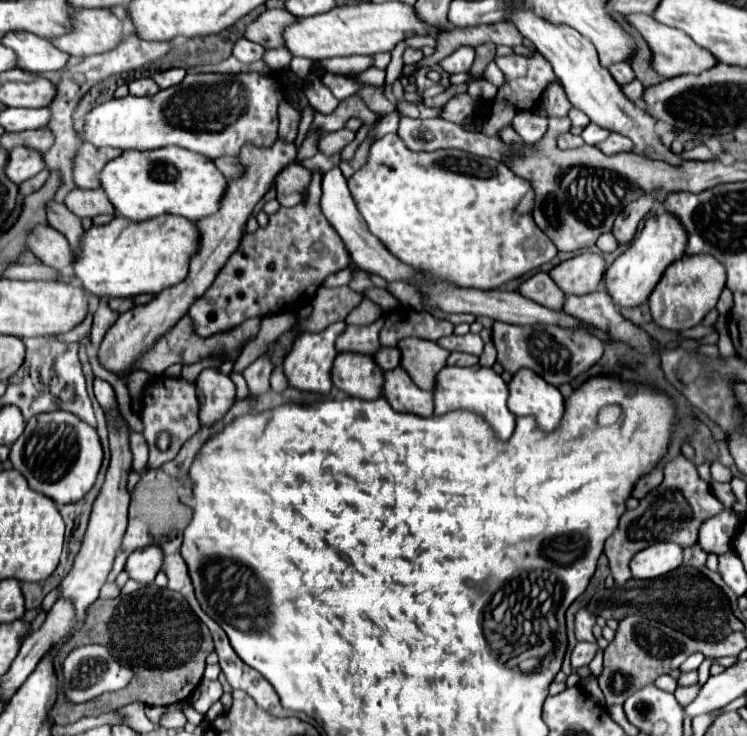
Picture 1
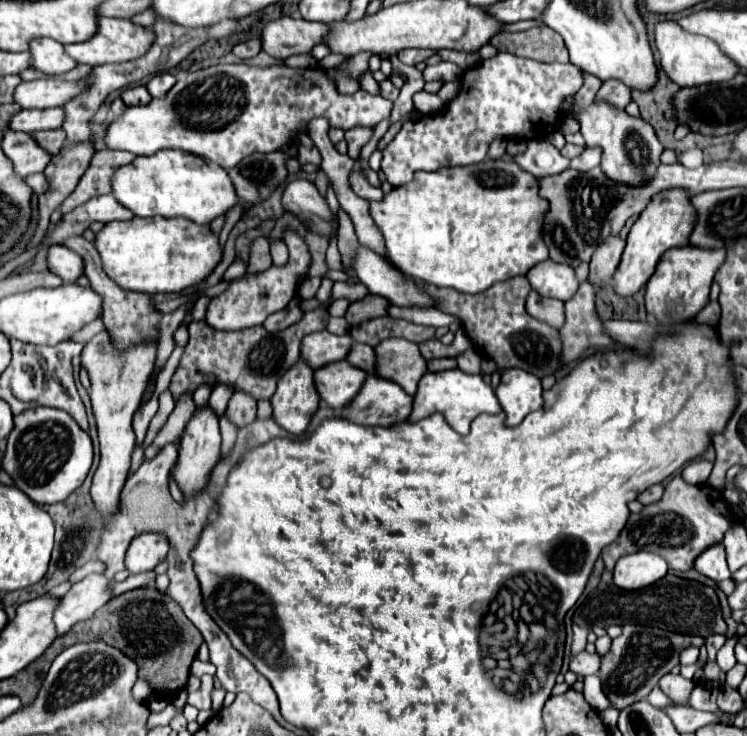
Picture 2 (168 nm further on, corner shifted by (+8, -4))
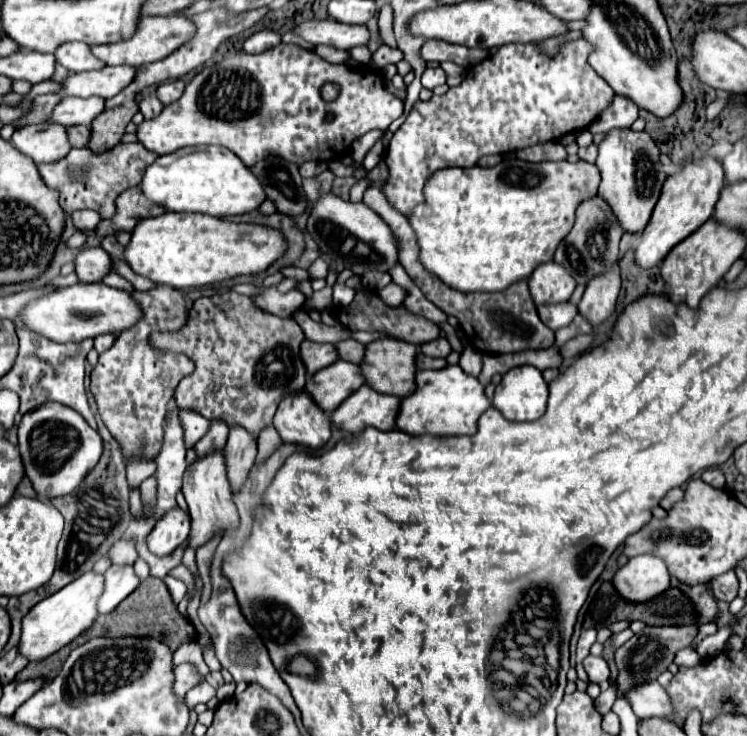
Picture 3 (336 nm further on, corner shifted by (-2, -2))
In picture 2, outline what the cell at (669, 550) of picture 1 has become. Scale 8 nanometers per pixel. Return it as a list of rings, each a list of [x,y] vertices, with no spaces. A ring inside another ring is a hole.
[[[632,553],[622,557],[614,567],[614,585],[620,589],[644,589],[668,573],[666,561],[656,553]]]

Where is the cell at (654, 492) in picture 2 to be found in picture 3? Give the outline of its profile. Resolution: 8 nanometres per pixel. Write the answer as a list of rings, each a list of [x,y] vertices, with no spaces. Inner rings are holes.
[[[676,487],[676,489],[668,491],[668,493],[666,493],[666,497],[660,501],[660,507],[668,511],[676,501],[680,501],[680,499],[682,499],[682,495],[684,495],[684,493],[682,493],[682,489],[680,489],[680,487]]]

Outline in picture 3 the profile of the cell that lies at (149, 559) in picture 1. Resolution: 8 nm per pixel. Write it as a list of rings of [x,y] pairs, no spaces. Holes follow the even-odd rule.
[[[172,509],[172,513],[166,513],[158,525],[148,535],[148,549],[156,557],[170,555],[176,547],[184,543],[184,539],[190,533],[190,517],[182,509]]]

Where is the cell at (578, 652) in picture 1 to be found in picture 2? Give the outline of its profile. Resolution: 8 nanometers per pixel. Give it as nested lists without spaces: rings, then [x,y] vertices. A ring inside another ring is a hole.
[[[582,651],[582,653],[574,655],[570,661],[570,671],[580,677],[588,677],[592,673],[598,673],[598,669],[600,669],[600,657],[596,653],[590,655],[590,653]]]

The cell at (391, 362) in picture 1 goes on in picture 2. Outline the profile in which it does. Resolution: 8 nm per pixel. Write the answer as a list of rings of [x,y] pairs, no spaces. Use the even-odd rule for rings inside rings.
[[[354,343],[352,351],[348,351],[346,361],[352,363],[354,367],[360,367],[366,373],[372,373],[374,365],[376,365],[376,355],[374,355],[372,347],[368,347],[364,343]]]

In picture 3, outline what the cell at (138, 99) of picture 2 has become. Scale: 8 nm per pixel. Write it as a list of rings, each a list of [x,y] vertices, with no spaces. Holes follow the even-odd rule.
[[[146,97],[140,101],[140,111],[144,115],[144,119],[150,119],[150,117],[156,117],[158,111],[162,111],[162,103],[158,101],[158,97]]]

